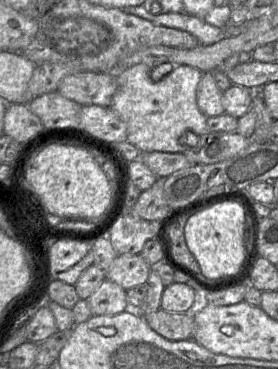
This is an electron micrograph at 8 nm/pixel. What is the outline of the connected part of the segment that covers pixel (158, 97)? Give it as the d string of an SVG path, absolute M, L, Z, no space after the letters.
M140 63L114 71L117 89L110 108L126 125L127 141L141 153L183 153L193 148L179 143L179 137L185 131L193 131L198 136L209 133L208 117L200 111L196 99L197 86L203 72L192 66L175 65L166 77L155 83L149 79L149 70L157 65Z

